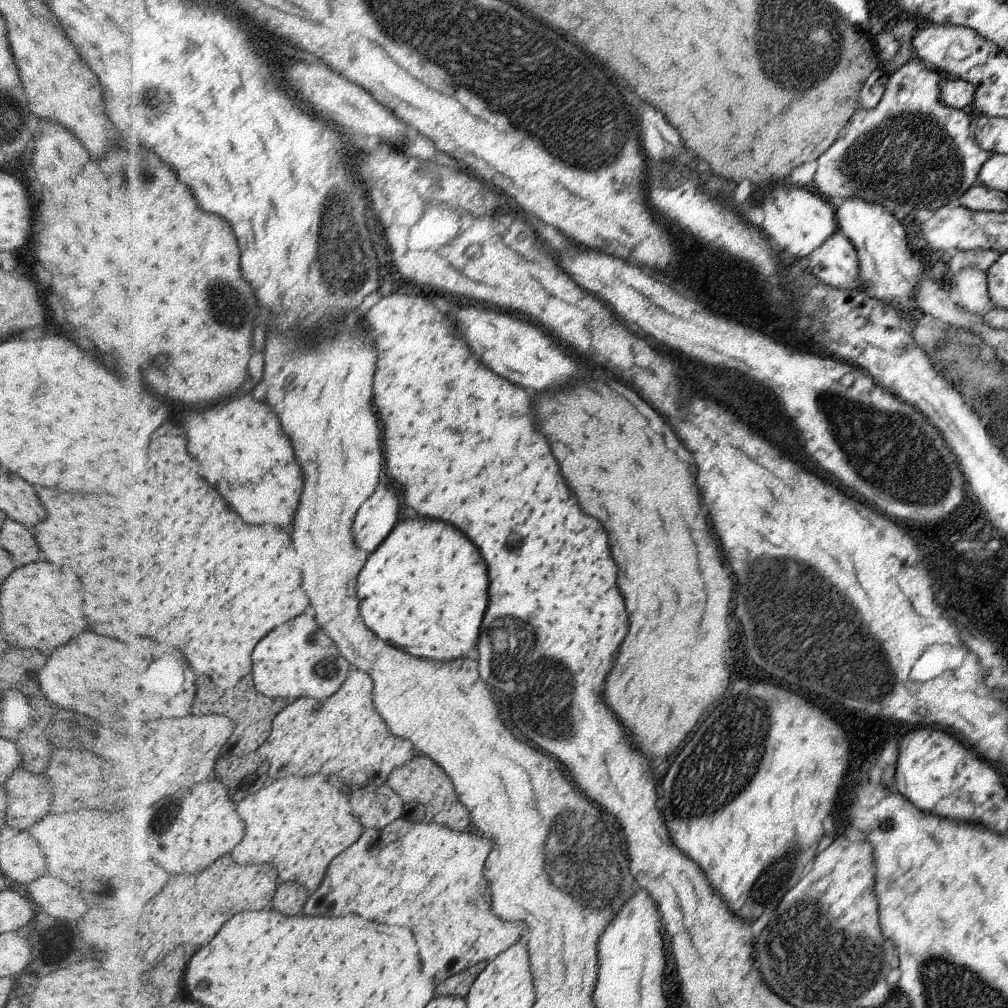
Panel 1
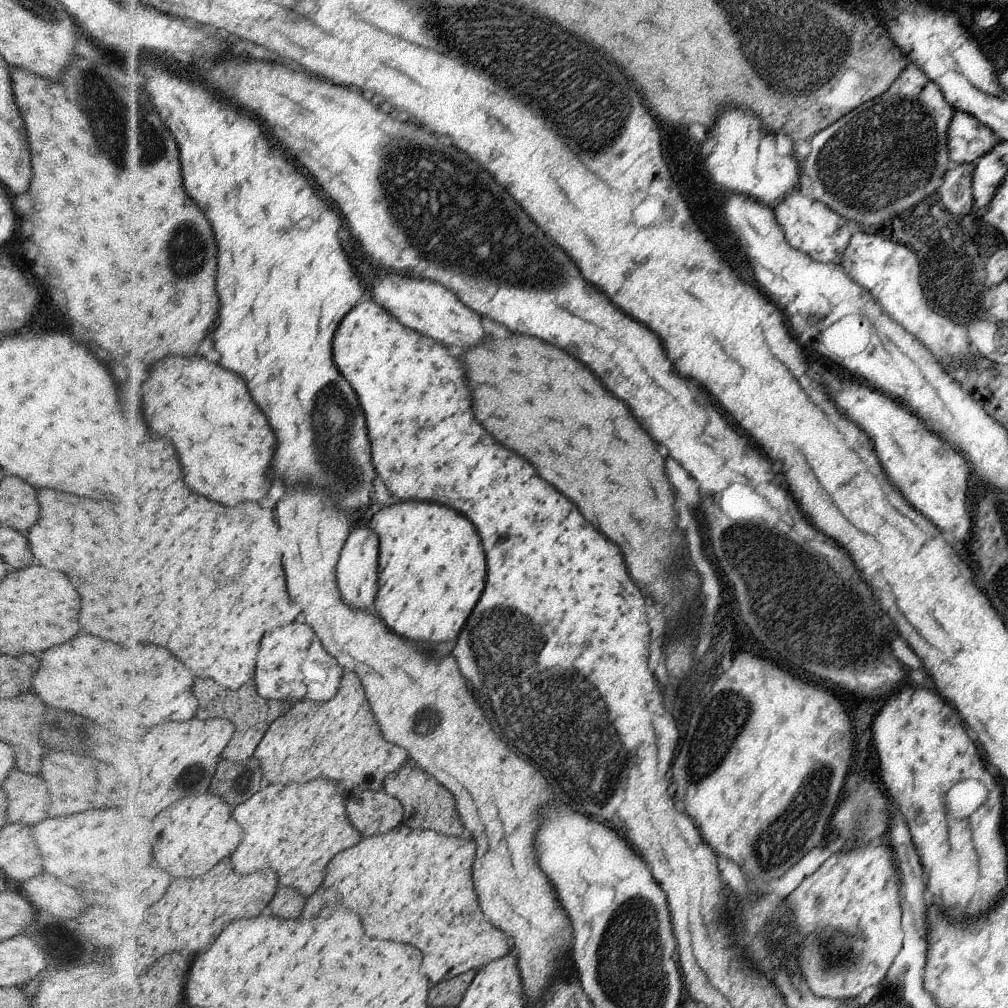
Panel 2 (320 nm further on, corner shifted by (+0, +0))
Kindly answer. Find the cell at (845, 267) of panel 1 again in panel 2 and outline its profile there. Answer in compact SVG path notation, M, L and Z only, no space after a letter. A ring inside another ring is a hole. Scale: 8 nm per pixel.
M792 189L792 192L786 193L773 209L776 220L781 224L793 247L808 252L808 256L816 256L814 260L840 262L844 251L848 248L852 232L848 230L848 222L836 211L816 200L812 194L802 194L800 189Z

